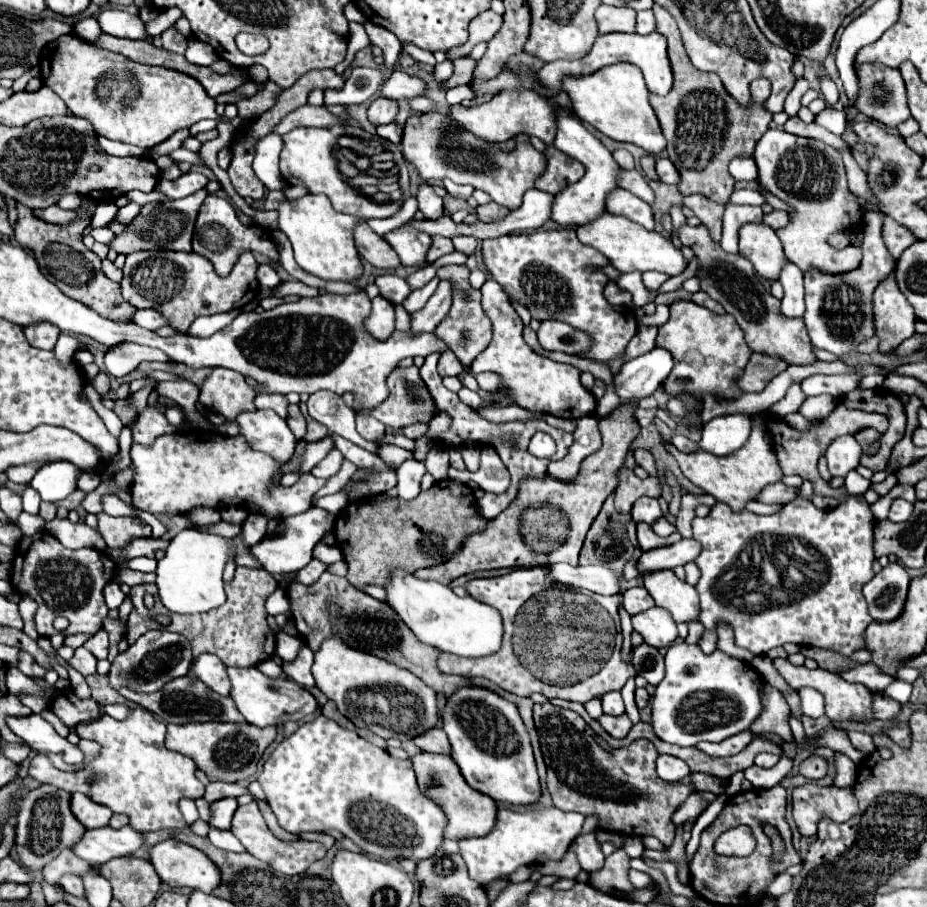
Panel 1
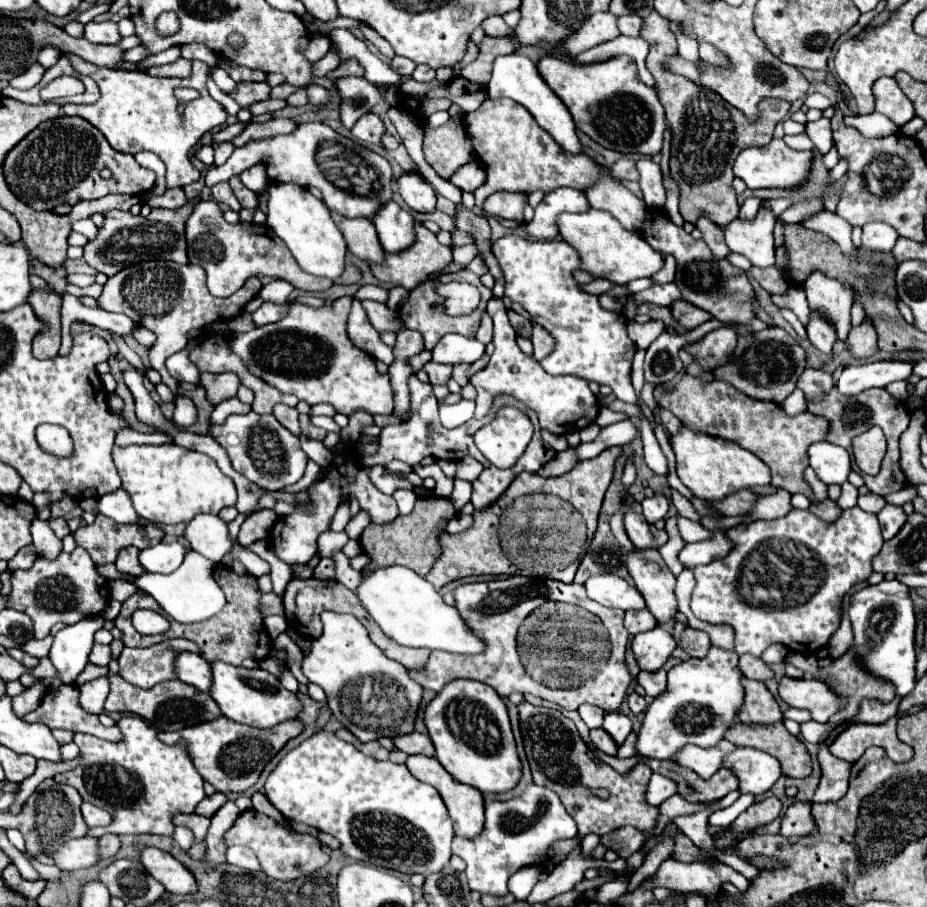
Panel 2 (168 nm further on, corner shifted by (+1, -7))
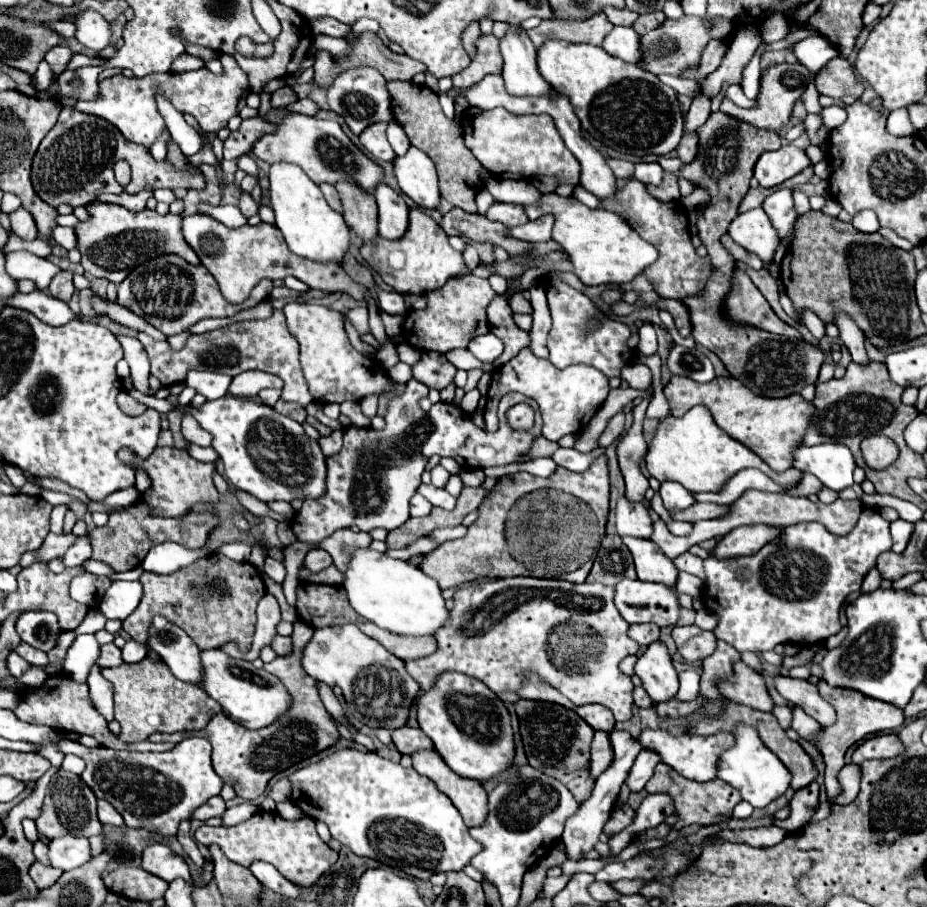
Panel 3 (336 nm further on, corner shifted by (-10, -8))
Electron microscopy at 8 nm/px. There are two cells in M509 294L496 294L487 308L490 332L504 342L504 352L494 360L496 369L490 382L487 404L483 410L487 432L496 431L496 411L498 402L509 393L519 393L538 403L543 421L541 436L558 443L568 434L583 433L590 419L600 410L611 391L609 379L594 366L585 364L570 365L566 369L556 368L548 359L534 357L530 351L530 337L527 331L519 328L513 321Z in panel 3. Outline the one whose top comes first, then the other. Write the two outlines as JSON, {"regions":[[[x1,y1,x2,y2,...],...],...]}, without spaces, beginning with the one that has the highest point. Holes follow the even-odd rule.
{"regions":[[[496,294,487,308,487,318,490,332,498,336,504,342,504,352,494,360,496,369,507,364,511,358,519,354,519,350,529,347,530,337,527,331,519,328,513,321,513,310,511,309,509,294]],[[530,347,519,350,519,354,507,364,495,369,491,381,487,404,483,410,487,432,496,431,496,411,502,397,509,393,519,393,538,403,543,421,541,436,556,443,568,434,581,435,611,391,607,376,594,366,576,364,560,370,548,359,534,357]]]}

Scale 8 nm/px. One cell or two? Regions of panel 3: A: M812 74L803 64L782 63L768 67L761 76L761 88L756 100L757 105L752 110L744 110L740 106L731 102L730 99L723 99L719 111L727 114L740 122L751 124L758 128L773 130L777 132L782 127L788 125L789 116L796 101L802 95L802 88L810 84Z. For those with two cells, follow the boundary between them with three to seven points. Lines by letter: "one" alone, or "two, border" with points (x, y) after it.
A: one

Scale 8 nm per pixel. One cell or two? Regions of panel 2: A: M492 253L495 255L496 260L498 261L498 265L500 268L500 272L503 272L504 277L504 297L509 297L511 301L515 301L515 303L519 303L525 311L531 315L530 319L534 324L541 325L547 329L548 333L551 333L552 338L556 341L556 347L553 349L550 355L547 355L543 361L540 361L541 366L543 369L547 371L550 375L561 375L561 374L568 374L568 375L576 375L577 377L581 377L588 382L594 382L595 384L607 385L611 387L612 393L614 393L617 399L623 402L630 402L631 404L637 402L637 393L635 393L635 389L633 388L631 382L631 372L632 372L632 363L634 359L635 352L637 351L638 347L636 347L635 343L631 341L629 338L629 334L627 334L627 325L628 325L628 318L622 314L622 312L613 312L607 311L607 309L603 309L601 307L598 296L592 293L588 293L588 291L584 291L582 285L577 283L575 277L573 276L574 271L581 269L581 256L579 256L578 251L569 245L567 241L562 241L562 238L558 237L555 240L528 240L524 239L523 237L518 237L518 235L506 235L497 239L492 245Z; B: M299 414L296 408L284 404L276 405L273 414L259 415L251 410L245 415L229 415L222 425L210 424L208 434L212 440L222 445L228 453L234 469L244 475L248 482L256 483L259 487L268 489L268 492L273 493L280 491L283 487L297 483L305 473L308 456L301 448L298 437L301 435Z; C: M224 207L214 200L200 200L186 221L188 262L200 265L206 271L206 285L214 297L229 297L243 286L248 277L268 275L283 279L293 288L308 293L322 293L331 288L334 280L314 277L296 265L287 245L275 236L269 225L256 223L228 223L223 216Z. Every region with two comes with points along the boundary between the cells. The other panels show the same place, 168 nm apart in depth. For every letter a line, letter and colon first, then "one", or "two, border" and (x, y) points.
A: one
B: two, border (271, 414), (284, 426), (297, 436)
C: one

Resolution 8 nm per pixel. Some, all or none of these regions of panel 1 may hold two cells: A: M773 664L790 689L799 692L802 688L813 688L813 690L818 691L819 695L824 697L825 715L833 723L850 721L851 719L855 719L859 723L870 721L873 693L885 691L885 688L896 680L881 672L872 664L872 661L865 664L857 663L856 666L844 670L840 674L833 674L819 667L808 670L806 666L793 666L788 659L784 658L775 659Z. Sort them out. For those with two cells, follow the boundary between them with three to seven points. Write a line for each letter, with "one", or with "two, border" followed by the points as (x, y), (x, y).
A: two, border (839, 674), (847, 681), (861, 683), (873, 692)

